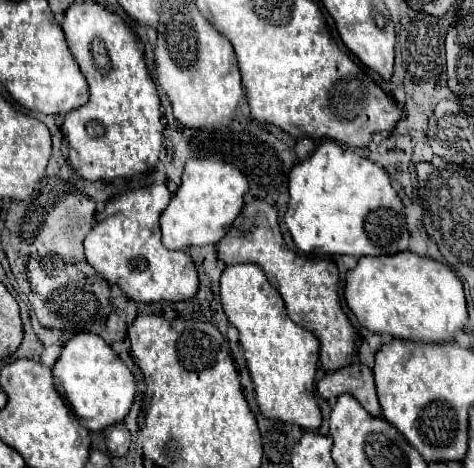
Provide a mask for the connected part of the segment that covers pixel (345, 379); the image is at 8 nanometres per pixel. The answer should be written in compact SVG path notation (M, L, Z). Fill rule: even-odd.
M354 363L348 367L342 367L338 371L326 373L324 379L318 381L318 393L324 399L336 399L342 393L354 395L362 407L370 415L380 415L380 405L376 397L376 387L374 387L374 375L372 369L366 365Z

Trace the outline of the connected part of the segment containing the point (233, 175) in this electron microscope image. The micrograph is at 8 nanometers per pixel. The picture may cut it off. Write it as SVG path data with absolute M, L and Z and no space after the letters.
M216 157L188 159L182 173L182 183L160 215L164 247L188 249L190 245L216 245L238 217L246 191L248 179L236 165Z

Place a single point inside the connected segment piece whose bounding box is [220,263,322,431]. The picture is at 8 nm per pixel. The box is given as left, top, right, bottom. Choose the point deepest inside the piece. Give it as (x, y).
(282, 357)

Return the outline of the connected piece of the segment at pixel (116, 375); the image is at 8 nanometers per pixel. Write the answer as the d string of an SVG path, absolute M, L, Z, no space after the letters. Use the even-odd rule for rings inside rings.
M78 333L70 337L52 367L52 375L60 381L60 387L76 417L90 431L102 431L112 423L124 421L136 397L136 381L132 371L112 351L112 347L94 333Z

